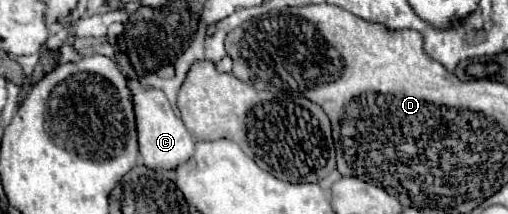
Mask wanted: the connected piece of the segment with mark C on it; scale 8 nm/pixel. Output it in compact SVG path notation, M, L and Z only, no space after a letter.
M130 81L130 91L132 91L132 99L134 99L138 143L140 143L140 153L142 153L144 165L148 169L174 171L176 167L180 167L184 161L188 161L192 157L196 139L192 137L192 133L188 133L182 119L176 117L166 95L160 89L146 89L138 81Z

